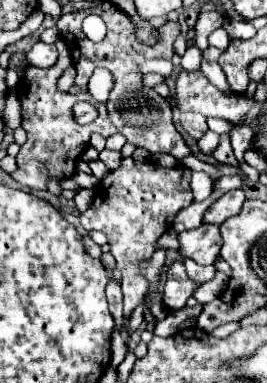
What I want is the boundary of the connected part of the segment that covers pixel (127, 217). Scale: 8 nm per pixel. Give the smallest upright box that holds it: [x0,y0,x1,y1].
[80,158,192,318]

